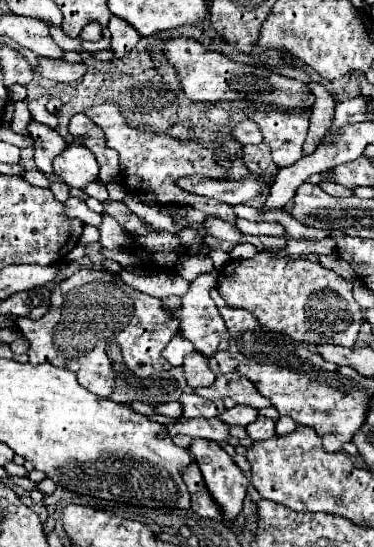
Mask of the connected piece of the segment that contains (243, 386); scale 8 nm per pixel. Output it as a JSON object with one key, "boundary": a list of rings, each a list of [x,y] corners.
{"boundary":[[[229,372],[229,374],[221,374],[213,386],[209,388],[197,388],[195,394],[207,398],[207,400],[215,400],[215,398],[233,398],[237,404],[245,404],[245,406],[253,406],[253,408],[265,408],[271,402],[267,398],[263,398],[255,386],[251,386],[251,382],[247,382],[247,378],[243,378],[237,372]]]}

